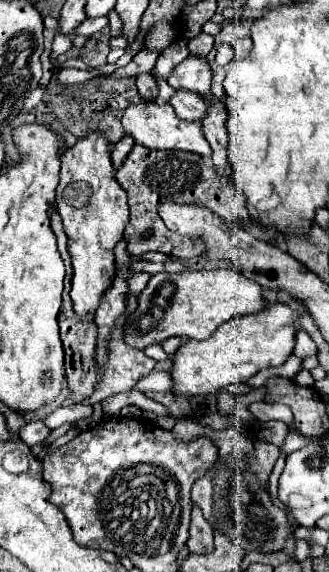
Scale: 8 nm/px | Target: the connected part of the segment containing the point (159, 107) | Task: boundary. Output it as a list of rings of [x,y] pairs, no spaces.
[[[149,101],[149,103],[139,103],[139,105],[129,105],[123,113],[123,129],[125,135],[133,137],[135,143],[147,147],[147,149],[163,149],[163,147],[171,147],[171,149],[181,149],[181,151],[193,151],[193,153],[201,153],[201,157],[205,155],[205,159],[211,157],[211,147],[199,127],[199,123],[185,123],[181,119],[175,117],[175,111],[169,103],[157,103],[157,101]]]

